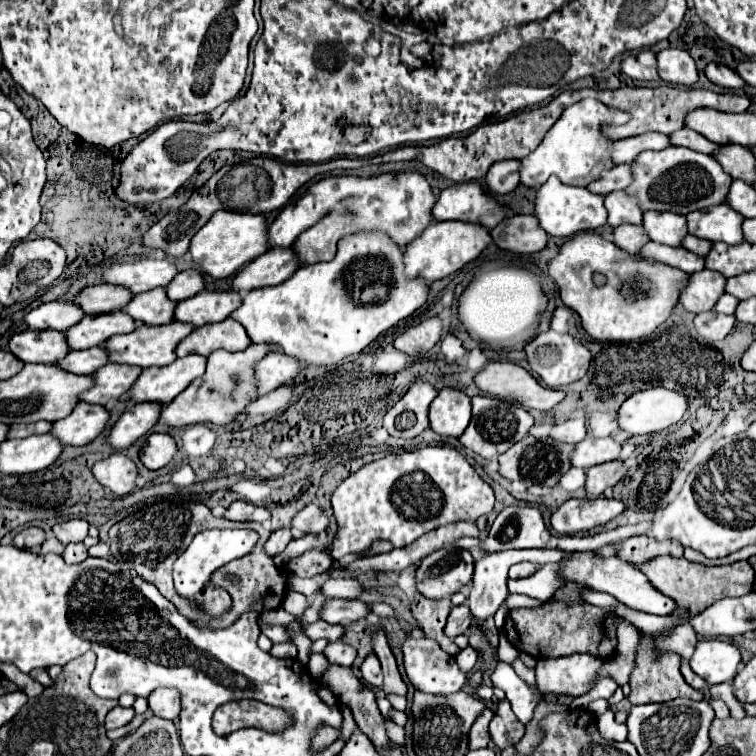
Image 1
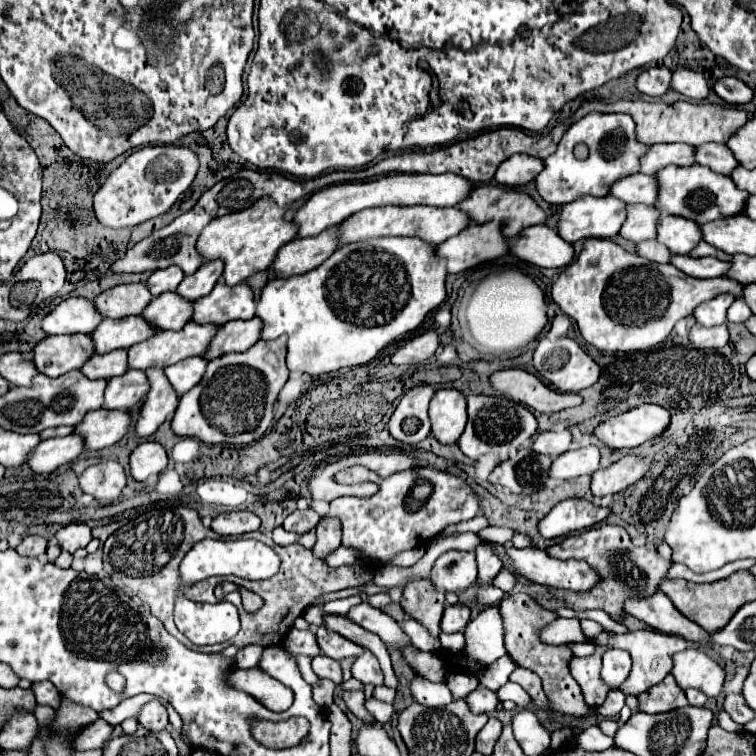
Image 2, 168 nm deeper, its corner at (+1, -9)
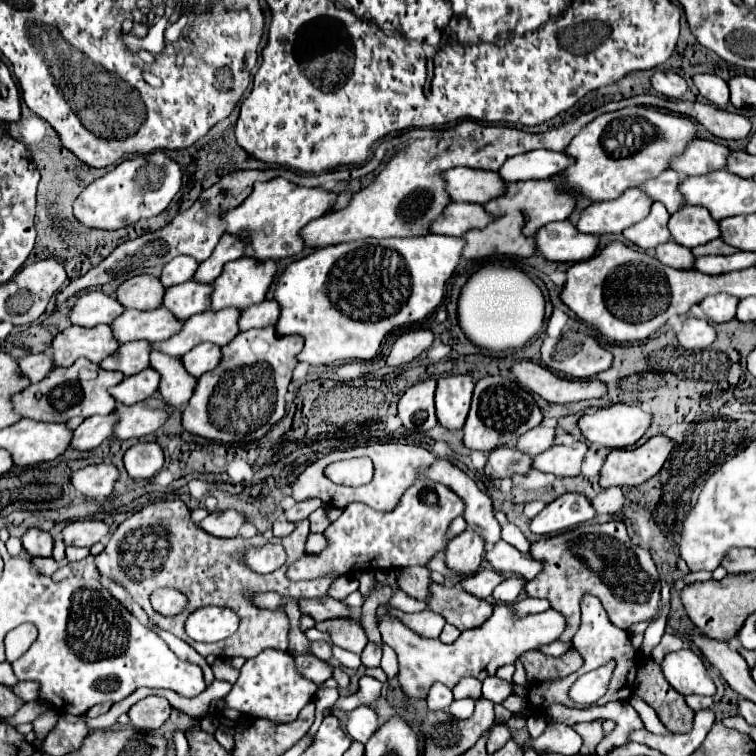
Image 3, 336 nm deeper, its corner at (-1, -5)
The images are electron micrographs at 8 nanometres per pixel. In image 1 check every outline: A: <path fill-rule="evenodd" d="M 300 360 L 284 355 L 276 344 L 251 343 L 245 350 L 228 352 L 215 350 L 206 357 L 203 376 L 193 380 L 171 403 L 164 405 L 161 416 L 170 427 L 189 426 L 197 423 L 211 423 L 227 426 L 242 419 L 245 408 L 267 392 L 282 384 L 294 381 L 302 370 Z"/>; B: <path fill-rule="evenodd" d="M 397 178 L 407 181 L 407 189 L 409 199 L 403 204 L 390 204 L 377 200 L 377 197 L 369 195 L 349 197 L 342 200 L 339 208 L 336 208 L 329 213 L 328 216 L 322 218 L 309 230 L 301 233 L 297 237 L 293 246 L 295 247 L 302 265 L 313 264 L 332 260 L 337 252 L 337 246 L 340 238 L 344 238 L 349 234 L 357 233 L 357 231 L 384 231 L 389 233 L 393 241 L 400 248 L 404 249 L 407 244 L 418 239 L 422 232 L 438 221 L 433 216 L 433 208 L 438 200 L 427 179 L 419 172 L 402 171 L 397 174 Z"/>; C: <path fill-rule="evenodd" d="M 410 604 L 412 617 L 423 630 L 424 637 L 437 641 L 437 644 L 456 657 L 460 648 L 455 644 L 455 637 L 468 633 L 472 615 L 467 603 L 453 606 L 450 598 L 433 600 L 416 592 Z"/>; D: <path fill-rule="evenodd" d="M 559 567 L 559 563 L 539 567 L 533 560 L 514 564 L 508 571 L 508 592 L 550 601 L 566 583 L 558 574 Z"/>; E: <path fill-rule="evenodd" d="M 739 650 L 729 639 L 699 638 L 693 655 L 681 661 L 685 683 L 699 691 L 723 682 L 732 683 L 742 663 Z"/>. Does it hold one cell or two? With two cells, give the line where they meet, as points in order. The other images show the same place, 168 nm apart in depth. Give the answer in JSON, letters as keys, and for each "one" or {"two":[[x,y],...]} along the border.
{"A":{"two":[[281,351],[268,353],[255,365],[254,378],[257,393],[260,396]]},"B":"one","C":{"two":[[453,606],[443,628],[444,632],[453,639]]},"D":{"two":[[539,567],[524,577],[508,579]]},"E":{"two":[[688,659],[688,665],[709,685]]}}

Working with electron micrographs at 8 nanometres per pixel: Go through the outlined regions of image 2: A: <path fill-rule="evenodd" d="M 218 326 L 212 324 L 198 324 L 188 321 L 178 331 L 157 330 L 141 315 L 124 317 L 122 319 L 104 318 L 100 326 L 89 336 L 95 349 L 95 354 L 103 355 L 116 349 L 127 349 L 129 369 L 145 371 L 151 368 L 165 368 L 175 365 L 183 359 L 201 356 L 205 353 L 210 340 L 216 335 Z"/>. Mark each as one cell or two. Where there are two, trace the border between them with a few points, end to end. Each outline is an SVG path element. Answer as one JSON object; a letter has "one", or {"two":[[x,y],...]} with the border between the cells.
{"A":{"two":[[157,330],[145,340],[136,342],[126,348]]}}

